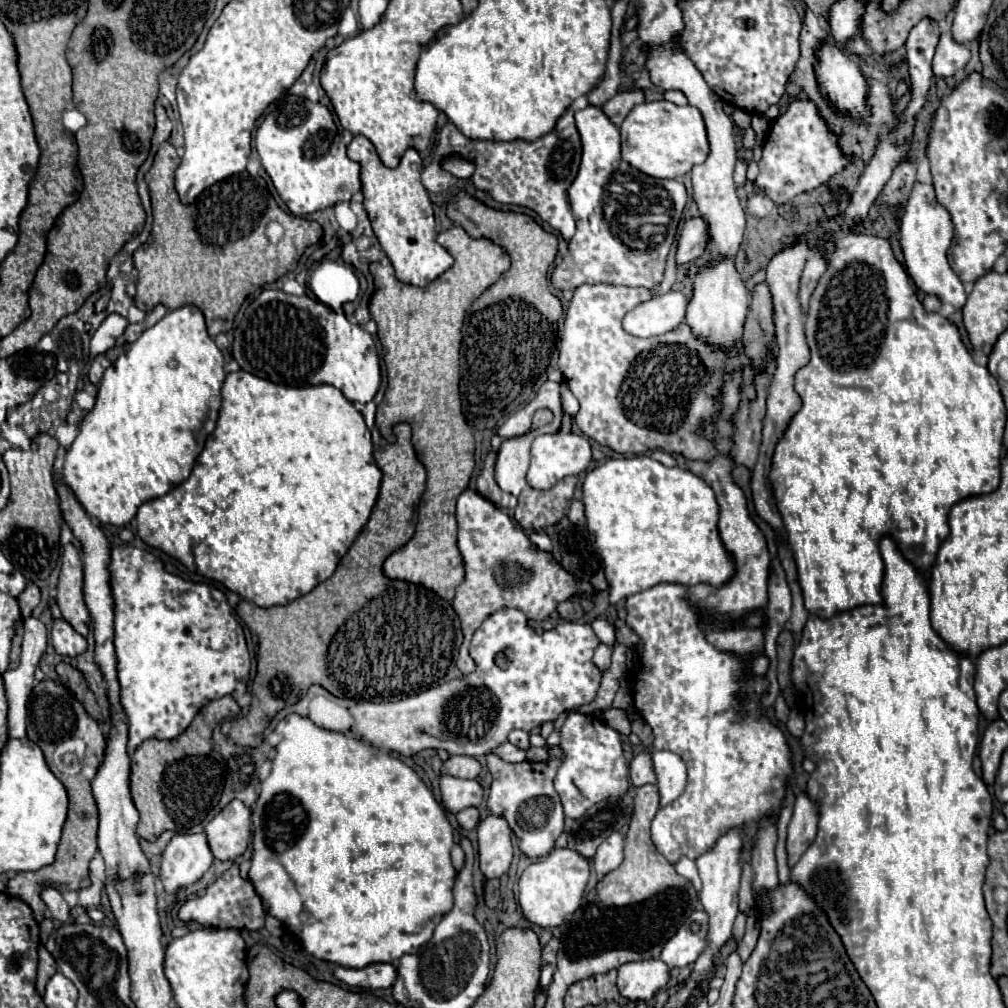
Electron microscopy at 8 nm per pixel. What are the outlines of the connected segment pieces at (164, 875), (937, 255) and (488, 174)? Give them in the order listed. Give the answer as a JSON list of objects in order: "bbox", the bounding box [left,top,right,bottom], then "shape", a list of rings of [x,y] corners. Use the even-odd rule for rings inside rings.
[{"bbox":[161,834,213,892],"shape":[[[177,834],[171,838],[161,860],[161,880],[167,892],[199,880],[213,864],[213,852],[205,834]]]},{"bbox":[899,182,967,308],"shape":[[[925,182],[913,184],[907,206],[903,210],[899,234],[901,234],[905,266],[915,286],[925,294],[939,296],[941,302],[949,302],[955,308],[963,308],[965,298],[967,298],[963,290],[963,282],[957,278],[957,274],[951,270],[947,262],[947,248],[953,238],[953,220],[949,218],[949,212],[945,210],[945,206],[937,202],[937,196],[931,184],[925,184]]]},{"bbox":[421,108,581,240],"shape":[[[569,108],[553,126],[551,132],[545,136],[527,142],[527,140],[509,140],[509,142],[493,142],[493,140],[473,140],[461,134],[461,130],[447,122],[439,132],[439,146],[435,152],[433,164],[425,168],[421,174],[423,186],[429,192],[445,192],[453,186],[455,176],[445,172],[439,162],[447,154],[459,154],[465,160],[477,166],[473,184],[477,188],[485,188],[495,200],[505,204],[519,204],[535,210],[551,228],[559,230],[565,240],[575,234],[575,218],[569,206],[567,188],[571,186],[573,178],[577,176],[579,162],[581,162],[581,142],[573,120],[573,108]]]}]

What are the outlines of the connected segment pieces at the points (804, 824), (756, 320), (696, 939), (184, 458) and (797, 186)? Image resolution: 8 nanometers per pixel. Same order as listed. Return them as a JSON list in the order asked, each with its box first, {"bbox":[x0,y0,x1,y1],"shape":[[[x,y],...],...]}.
[{"bbox":[785,794,817,866],"shape":[[[799,794],[795,800],[791,822],[787,826],[787,840],[785,840],[789,866],[799,862],[801,854],[809,848],[815,834],[817,834],[817,810],[805,794]]]},{"bbox":[745,282,775,360],"shape":[[[765,282],[755,284],[751,290],[751,304],[749,304],[749,314],[745,318],[745,350],[747,356],[753,360],[761,360],[765,352],[765,344],[773,340],[775,330],[773,330],[773,306],[771,306],[771,294]]]},{"bbox":[661,910,709,968],"shape":[[[705,910],[693,912],[675,932],[675,936],[665,944],[661,960],[669,964],[669,968],[693,964],[699,958],[701,950],[705,950],[707,932],[709,932],[709,916],[705,914]]]},{"bbox":[63,306,223,526],"shape":[[[183,306],[171,310],[155,326],[147,328],[139,340],[105,370],[97,402],[83,418],[79,434],[65,456],[63,480],[77,502],[85,506],[85,512],[103,524],[125,526],[143,502],[163,496],[185,482],[207,436],[215,430],[223,380],[223,354],[209,338],[199,308]]]},{"bbox":[755,98,851,204],"shape":[[[797,98],[783,114],[779,114],[779,118],[775,118],[763,142],[763,156],[759,160],[759,176],[755,184],[775,204],[785,204],[789,198],[825,184],[849,162],[851,158],[839,146],[839,134],[829,128],[827,120],[819,114],[817,104],[809,98]]]}]

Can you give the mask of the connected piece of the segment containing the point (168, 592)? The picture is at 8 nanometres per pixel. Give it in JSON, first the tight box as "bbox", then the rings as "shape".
{"bbox":[109,546,251,754],"shape":[[[117,546],[111,550],[111,560],[109,560],[109,574],[111,574],[111,594],[113,594],[113,612],[115,612],[115,654],[117,654],[117,676],[119,676],[119,702],[121,702],[121,710],[125,714],[127,726],[129,726],[129,742],[127,742],[127,752],[133,754],[137,750],[139,744],[143,744],[149,738],[157,738],[160,740],[173,740],[177,738],[181,732],[185,732],[185,728],[191,724],[191,720],[195,718],[195,714],[209,704],[211,700],[223,698],[223,696],[233,696],[235,700],[241,698],[247,692],[247,684],[249,684],[249,670],[251,670],[251,658],[249,658],[249,650],[247,650],[247,642],[245,642],[245,634],[241,624],[235,620],[233,610],[225,598],[225,594],[215,588],[209,586],[205,582],[189,582],[183,580],[175,574],[169,574],[161,560],[157,556],[153,556],[147,550],[139,550],[135,546]]]}

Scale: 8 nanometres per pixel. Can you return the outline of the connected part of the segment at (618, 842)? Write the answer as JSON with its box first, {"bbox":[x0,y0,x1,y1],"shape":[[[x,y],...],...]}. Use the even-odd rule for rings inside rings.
{"bbox":[593,832,623,876],"shape":[[[613,832],[593,856],[593,866],[597,876],[605,876],[607,872],[615,870],[623,862],[623,836],[619,832]]]}

